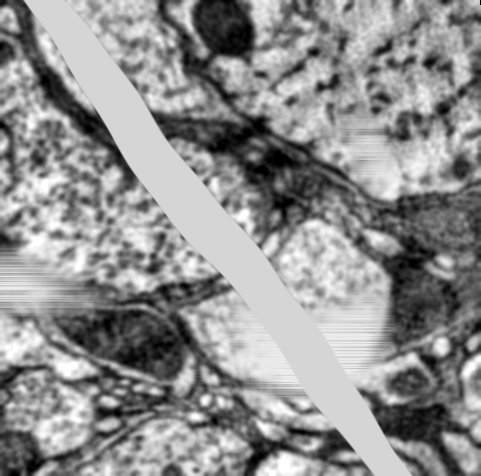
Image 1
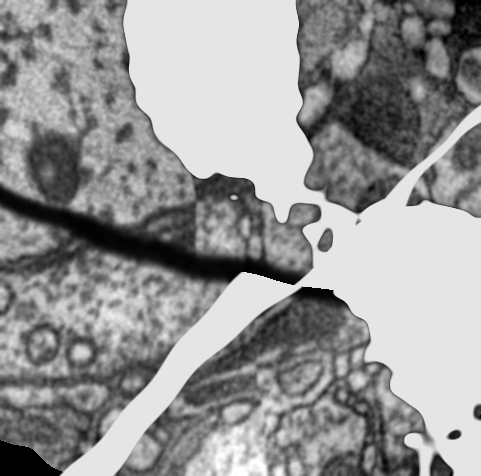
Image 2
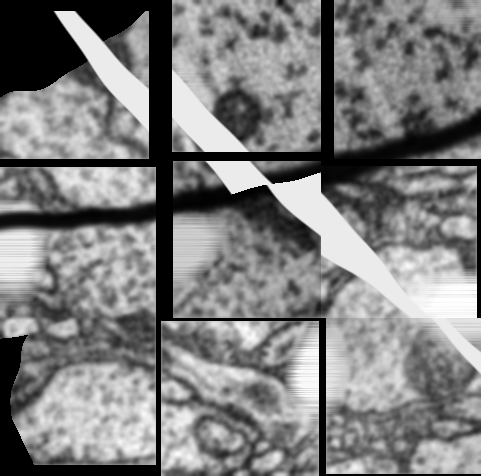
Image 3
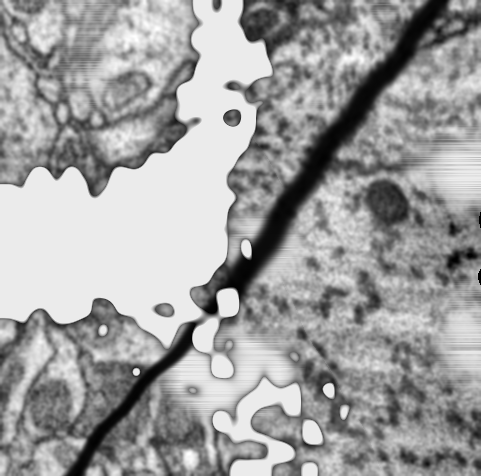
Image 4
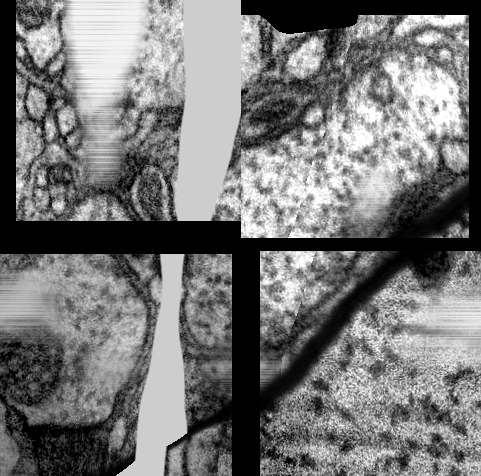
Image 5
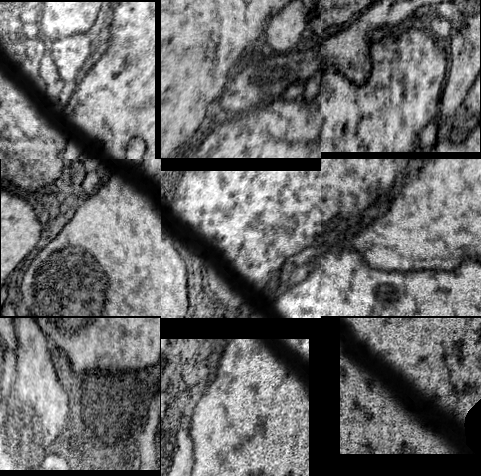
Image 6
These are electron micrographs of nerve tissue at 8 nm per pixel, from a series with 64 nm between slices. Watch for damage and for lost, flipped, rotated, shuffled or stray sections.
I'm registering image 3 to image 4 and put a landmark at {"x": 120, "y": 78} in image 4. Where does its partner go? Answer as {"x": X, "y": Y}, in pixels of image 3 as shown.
{"x": 214, "y": 443}

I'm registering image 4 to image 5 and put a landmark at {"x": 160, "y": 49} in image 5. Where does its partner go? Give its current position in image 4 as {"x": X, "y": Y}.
{"x": 172, "y": 30}

